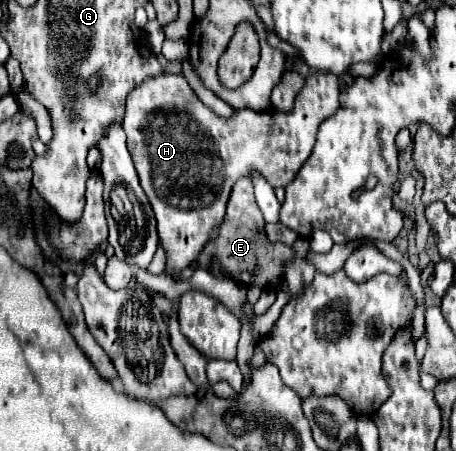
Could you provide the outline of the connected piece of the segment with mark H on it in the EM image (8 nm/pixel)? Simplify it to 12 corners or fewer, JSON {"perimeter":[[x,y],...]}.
{"perimeter":[[309,75],[289,113],[205,107],[145,79],[123,129],[167,251],[197,259],[233,183],[285,187],[339,109]]}

